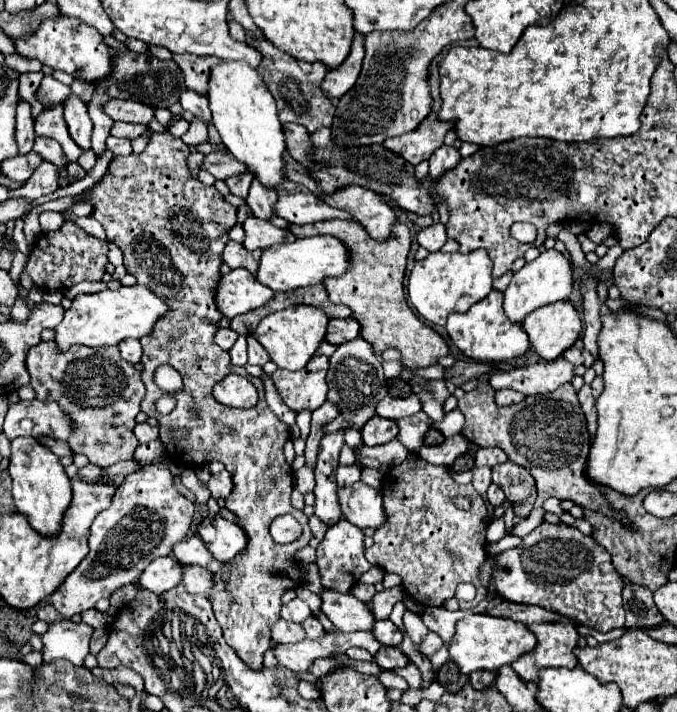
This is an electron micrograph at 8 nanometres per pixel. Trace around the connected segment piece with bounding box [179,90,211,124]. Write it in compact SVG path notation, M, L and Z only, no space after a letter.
M185 90L179 98L183 110L189 110L193 112L197 118L201 118L203 122L211 122L211 110L209 110L209 100L207 96L203 94L197 94L197 92L191 92L191 90Z

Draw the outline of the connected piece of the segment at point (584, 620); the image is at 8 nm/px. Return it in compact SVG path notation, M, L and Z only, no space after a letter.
M543 522L531 534L527 534L517 548L499 554L497 564L499 564L499 572L495 574L495 588L497 594L503 596L505 600L519 602L519 604L535 604L565 614L567 618L573 618L583 626L595 628L599 632L623 628L625 624L625 608L621 600L621 590L623 590L621 574L613 568L609 552L601 544L597 544L591 536L581 534L573 526Z

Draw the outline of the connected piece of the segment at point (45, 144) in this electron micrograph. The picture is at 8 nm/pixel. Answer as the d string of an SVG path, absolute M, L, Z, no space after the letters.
M37 136L35 138L35 146L33 146L35 152L39 152L45 160L57 164L57 166L65 166L67 160L65 160L65 154L59 146L59 142L55 142L53 138L47 138L47 136Z

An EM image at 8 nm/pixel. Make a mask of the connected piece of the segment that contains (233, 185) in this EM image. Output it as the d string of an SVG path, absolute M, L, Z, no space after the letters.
M251 172L235 174L235 176L227 178L225 182L227 182L227 186L231 188L231 194L237 194L237 196L243 196L243 198L247 198L249 186L251 186L251 182L253 182L253 174L251 174Z

